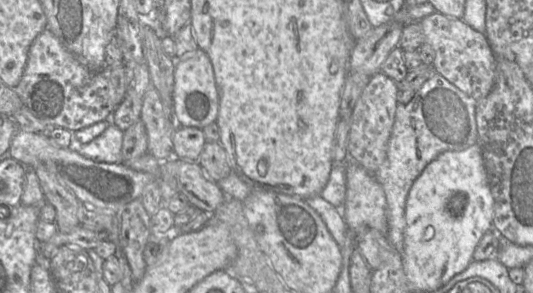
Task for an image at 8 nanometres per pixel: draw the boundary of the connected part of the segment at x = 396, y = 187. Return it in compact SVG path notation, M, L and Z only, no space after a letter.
M438 73L425 81L408 104L398 102L386 159L373 177L381 185L386 197L387 240L399 253L403 250L405 207L412 184L441 153L462 151L478 143L476 106L477 101Z

